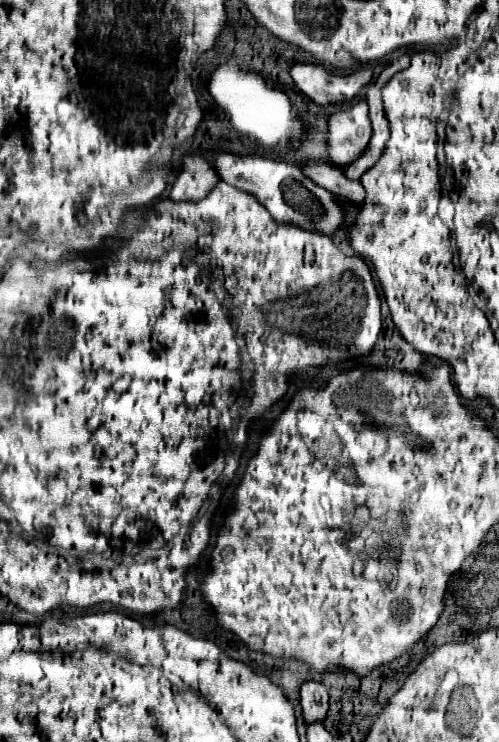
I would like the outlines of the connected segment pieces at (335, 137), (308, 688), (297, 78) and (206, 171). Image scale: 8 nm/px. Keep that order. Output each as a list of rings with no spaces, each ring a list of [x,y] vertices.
[[[360,101],[350,109],[340,109],[328,117],[328,143],[330,159],[336,165],[356,161],[372,137],[372,125],[368,115],[368,103]]]
[[[306,681],[300,687],[300,705],[306,723],[318,723],[326,719],[328,713],[328,691],[322,683]]]
[[[296,63],[290,75],[298,89],[318,105],[340,105],[344,101],[350,101],[372,79],[370,69],[340,77],[322,65],[310,63]]]
[[[190,155],[190,157],[184,157],[182,171],[172,185],[170,199],[172,201],[200,201],[218,183],[220,183],[220,175],[216,173],[216,169],[204,157]]]

